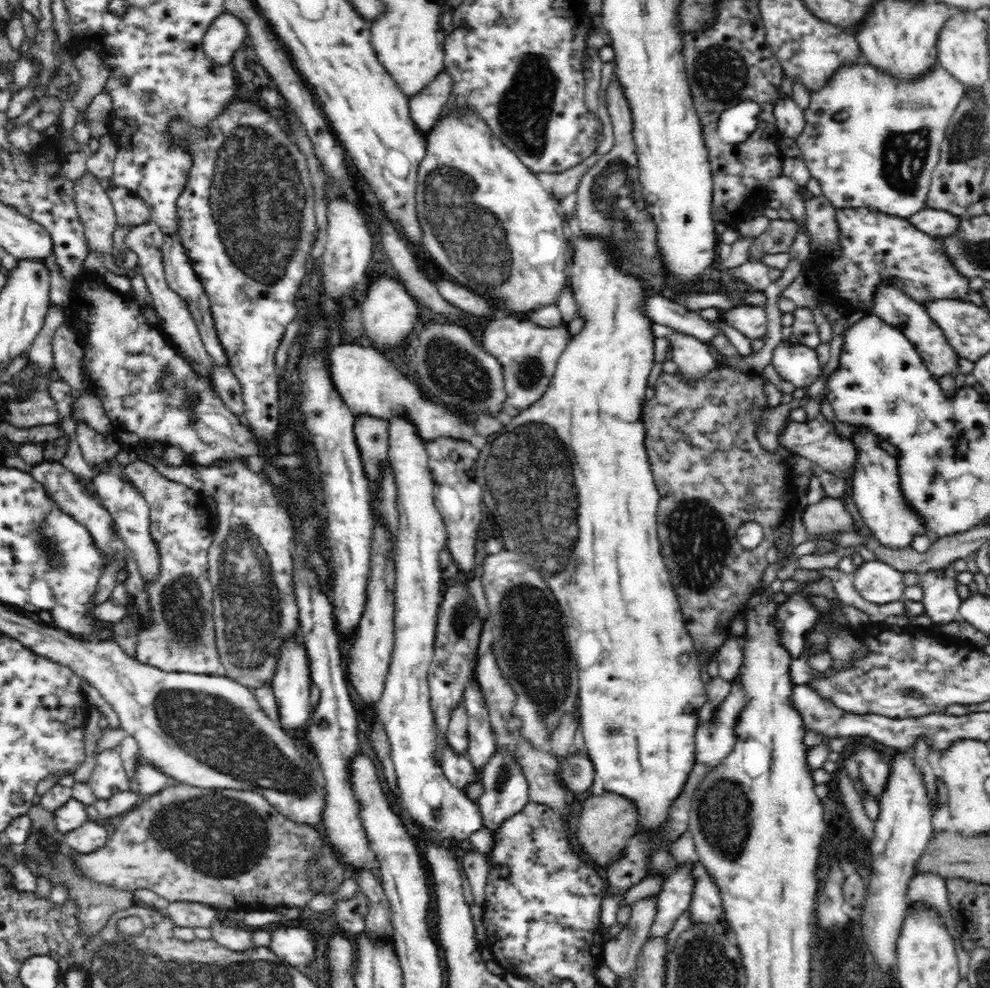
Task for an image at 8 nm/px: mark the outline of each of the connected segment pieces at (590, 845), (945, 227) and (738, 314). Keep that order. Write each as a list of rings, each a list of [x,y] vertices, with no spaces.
[[[604,791],[600,795],[590,795],[584,802],[584,808],[578,818],[576,840],[594,862],[604,864],[604,860],[610,858],[612,861],[614,860],[612,856],[617,858],[620,855],[638,829],[638,814],[636,814],[635,805],[626,797]]]
[[[928,207],[912,215],[909,221],[918,230],[940,239],[942,236],[953,235],[959,229],[960,217],[945,210]]]
[[[741,305],[726,312],[722,318],[732,328],[742,332],[750,341],[754,341],[770,333],[767,316],[763,307]]]

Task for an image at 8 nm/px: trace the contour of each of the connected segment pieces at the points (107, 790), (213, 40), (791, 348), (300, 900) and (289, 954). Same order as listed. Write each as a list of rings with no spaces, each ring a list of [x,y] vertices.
[[[115,748],[104,750],[96,757],[96,766],[87,784],[96,800],[112,799],[114,794],[130,790],[131,782],[126,778],[120,754]]]
[[[227,11],[216,17],[203,36],[203,52],[216,65],[231,64],[234,53],[244,48],[247,26]]]
[[[783,341],[774,350],[771,363],[784,380],[794,382],[797,387],[809,387],[814,381],[818,370],[814,349],[810,349],[810,346],[803,346],[798,343],[791,344],[786,341]]]
[[[183,784],[182,786],[168,786],[154,796],[148,796],[148,800],[138,806],[138,810],[124,814],[124,818],[120,820],[120,826],[114,830],[112,836],[109,836],[106,846],[88,854],[76,853],[76,870],[84,878],[100,883],[102,886],[114,887],[117,890],[129,891],[130,893],[139,889],[147,889],[158,894],[158,896],[162,896],[162,898],[168,900],[168,903],[178,901],[202,902],[202,904],[210,904],[210,906],[216,906],[216,908],[232,908],[232,910],[244,910],[244,912],[266,911],[266,906],[306,908],[308,902],[314,898],[312,890],[310,890],[310,880],[308,874],[306,874],[306,864],[309,860],[316,858],[316,850],[324,844],[327,845],[328,841],[322,829],[316,832],[316,828],[295,824],[278,813],[278,810],[275,810],[274,806],[261,795],[252,792],[240,792],[240,790],[202,789]]]
[[[276,928],[270,933],[267,947],[284,963],[298,966],[308,964],[314,958],[316,943],[304,928]]]

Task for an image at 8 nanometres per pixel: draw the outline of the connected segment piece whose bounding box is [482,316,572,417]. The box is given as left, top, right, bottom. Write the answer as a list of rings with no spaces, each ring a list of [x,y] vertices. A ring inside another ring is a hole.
[[[516,316],[494,320],[484,328],[482,346],[503,368],[503,388],[507,394],[503,411],[516,417],[542,398],[550,386],[558,359],[571,342],[571,338],[566,323],[557,327],[541,327],[530,320],[520,322],[516,320]]]

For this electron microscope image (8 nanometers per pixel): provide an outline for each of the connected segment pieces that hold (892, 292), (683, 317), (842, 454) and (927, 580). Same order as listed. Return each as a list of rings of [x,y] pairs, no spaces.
[[[882,284],[874,296],[874,304],[872,304],[873,315],[877,315],[890,326],[896,327],[902,332],[902,335],[914,346],[918,351],[922,362],[928,367],[930,374],[939,380],[940,378],[958,373],[959,370],[959,354],[947,342],[946,335],[939,329],[939,326],[931,320],[927,314],[926,306],[917,304],[912,298],[908,297],[900,289],[895,288],[893,284]]]
[[[650,295],[644,304],[644,313],[654,323],[669,326],[674,331],[694,336],[702,343],[710,344],[722,333],[722,326],[701,317],[697,312],[677,304],[667,295]]]
[[[821,411],[816,418],[805,423],[792,421],[779,440],[786,446],[789,454],[803,456],[824,471],[836,475],[845,483],[850,481],[852,484],[856,460],[855,444],[850,438],[840,435],[836,426],[828,421]]]
[[[948,566],[920,574],[921,601],[925,612],[936,624],[948,624],[958,618],[962,600],[957,593],[957,574],[948,573]]]

